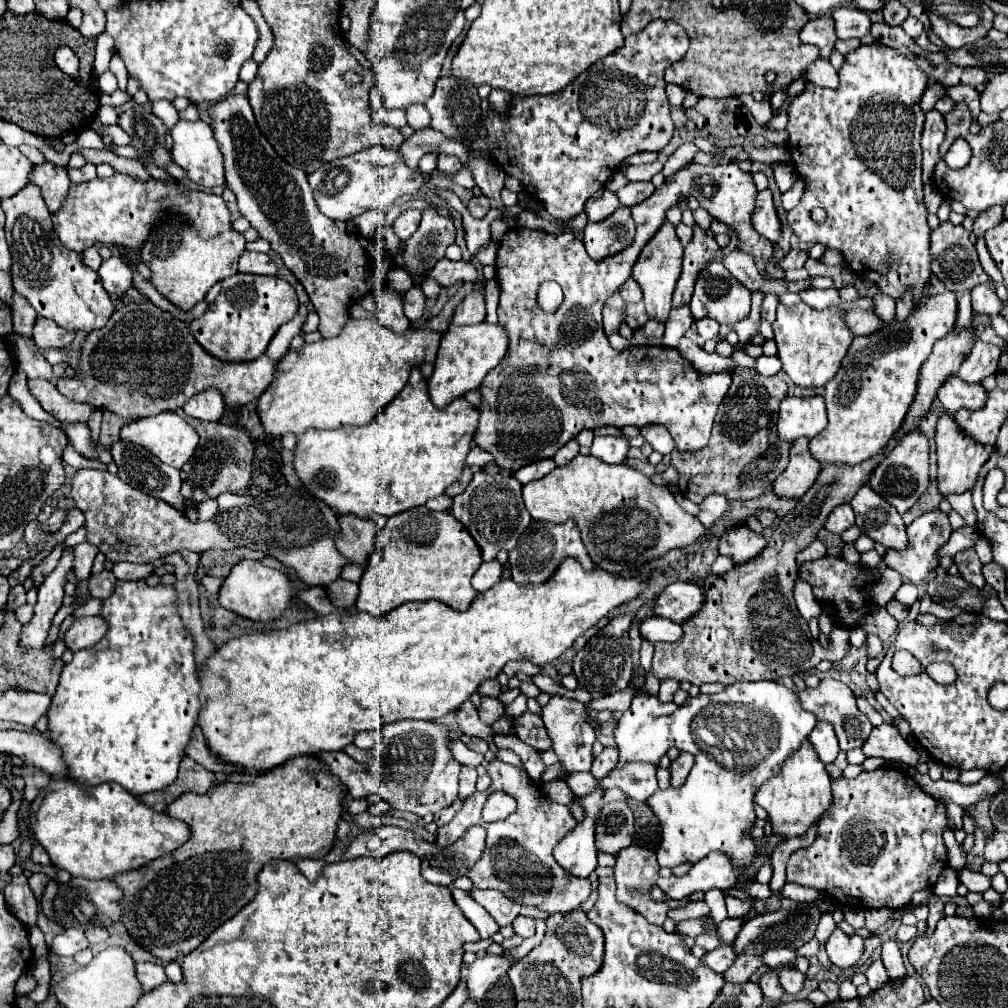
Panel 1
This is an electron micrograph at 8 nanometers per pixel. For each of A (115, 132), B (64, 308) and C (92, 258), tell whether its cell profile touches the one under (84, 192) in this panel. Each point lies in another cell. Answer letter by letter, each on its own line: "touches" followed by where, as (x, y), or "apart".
A: apart
B: touches (59, 237)
C: touches (89, 247)

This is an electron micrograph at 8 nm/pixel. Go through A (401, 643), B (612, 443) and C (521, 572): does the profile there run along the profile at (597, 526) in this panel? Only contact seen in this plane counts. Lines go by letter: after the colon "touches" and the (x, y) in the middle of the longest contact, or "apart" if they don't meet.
A: touches (613, 572)
B: touches (606, 461)
C: touches (577, 527)

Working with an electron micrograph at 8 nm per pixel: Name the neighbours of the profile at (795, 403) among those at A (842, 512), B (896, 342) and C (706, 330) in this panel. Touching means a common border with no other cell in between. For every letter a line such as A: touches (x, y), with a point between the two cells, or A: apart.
A: apart
B: touches (826, 419)
C: apart

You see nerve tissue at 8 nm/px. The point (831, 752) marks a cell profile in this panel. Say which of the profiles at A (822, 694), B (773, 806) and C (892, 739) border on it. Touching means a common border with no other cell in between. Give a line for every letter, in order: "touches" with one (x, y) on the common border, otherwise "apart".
A: touches (834, 730)
B: touches (816, 752)
C: apart

